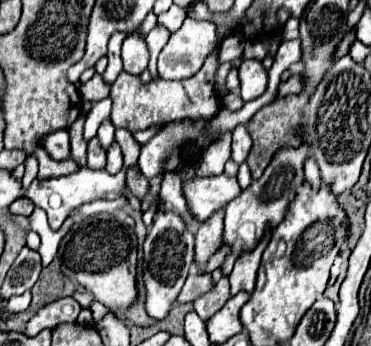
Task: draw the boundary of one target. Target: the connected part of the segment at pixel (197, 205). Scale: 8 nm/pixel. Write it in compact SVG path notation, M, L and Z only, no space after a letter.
M227 174L219 176L193 176L185 180L185 200L187 208L193 214L195 220L203 222L213 214L213 210L219 210L229 200L233 200L241 192L237 178L231 178Z

